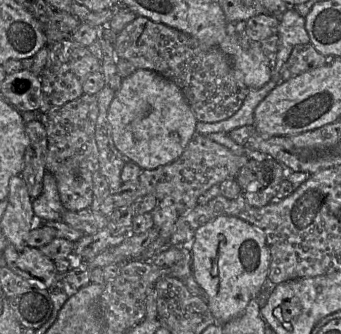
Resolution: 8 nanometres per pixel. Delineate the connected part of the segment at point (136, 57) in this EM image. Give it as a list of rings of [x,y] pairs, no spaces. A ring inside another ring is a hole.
[[[137,16],[116,37],[113,44],[117,70],[122,79],[137,70],[151,70],[174,82],[182,91],[197,121],[216,123],[233,116],[248,92],[236,76],[229,57],[217,48],[209,48],[196,38]]]

